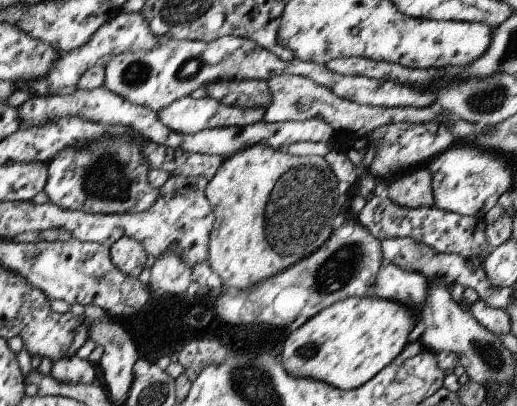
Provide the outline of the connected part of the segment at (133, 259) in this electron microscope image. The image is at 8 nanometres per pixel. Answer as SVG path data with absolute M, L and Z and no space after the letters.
M125 236L111 245L110 256L117 269L123 271L125 275L137 279L145 269L148 255L141 243Z

